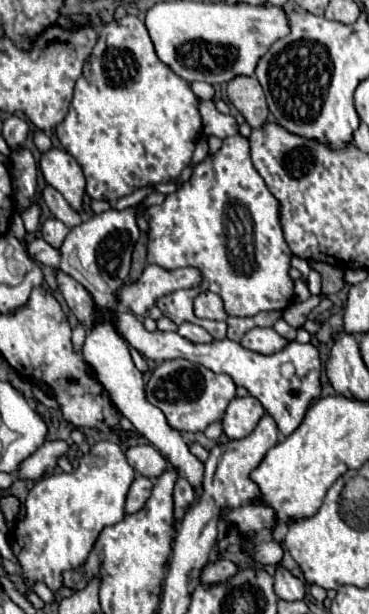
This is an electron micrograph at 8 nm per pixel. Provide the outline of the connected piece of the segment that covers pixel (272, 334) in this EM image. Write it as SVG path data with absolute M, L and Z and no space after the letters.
M253 327L241 337L241 345L245 349L257 351L257 353L275 353L277 349L283 349L287 341L275 331L275 329L265 329L265 327Z

